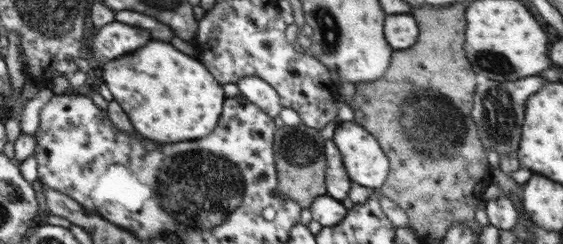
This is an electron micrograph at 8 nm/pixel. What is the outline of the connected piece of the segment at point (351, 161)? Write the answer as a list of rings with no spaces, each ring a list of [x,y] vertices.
[[[340,121],[333,138],[351,182],[379,190],[390,164],[376,138],[353,121]]]

